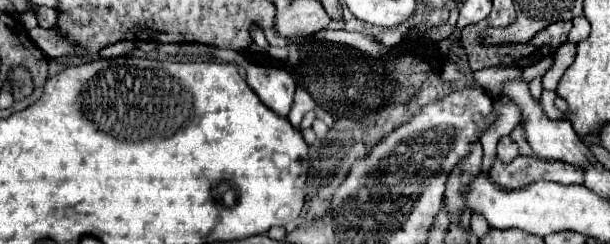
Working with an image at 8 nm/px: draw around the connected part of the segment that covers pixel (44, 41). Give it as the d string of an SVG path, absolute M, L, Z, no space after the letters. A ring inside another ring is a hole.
M37 27L37 29L31 29L29 35L47 57L61 57L61 55L69 55L73 51L71 45L63 37L59 37L57 31Z

